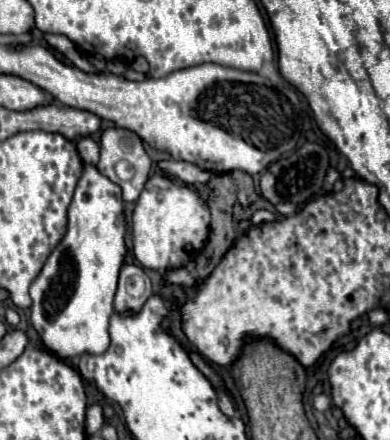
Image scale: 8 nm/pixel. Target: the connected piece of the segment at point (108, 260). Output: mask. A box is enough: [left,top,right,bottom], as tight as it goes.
[30,167,126,359]

